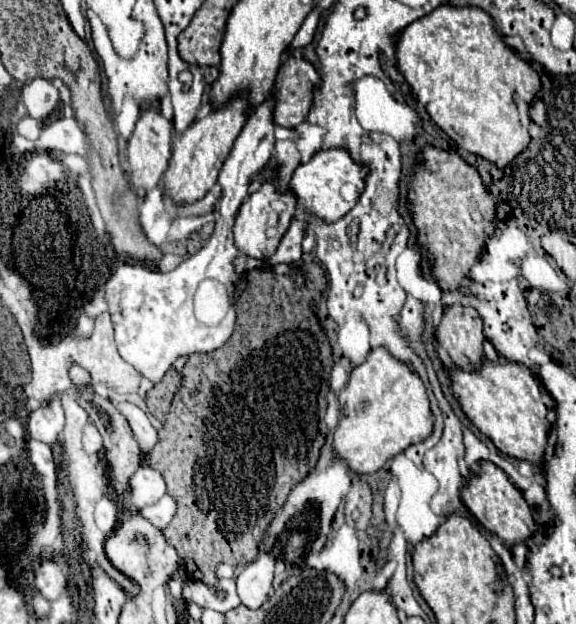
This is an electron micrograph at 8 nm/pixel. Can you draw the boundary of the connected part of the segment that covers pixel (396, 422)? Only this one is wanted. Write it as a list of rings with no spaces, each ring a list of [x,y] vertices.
[[[386,347],[372,349],[362,365],[350,373],[350,383],[338,395],[340,421],[334,431],[334,449],[356,473],[374,473],[388,459],[410,445],[422,443],[434,429],[426,387],[408,361],[390,357]]]

